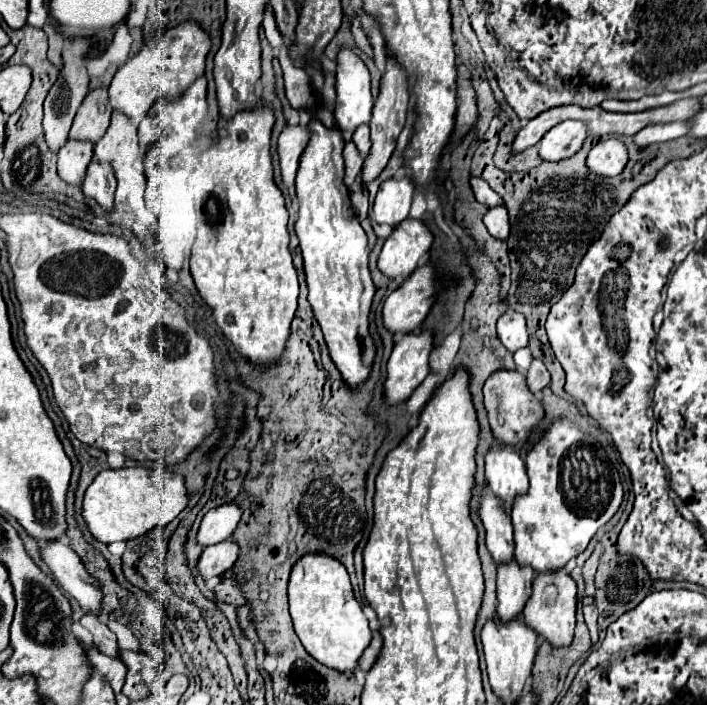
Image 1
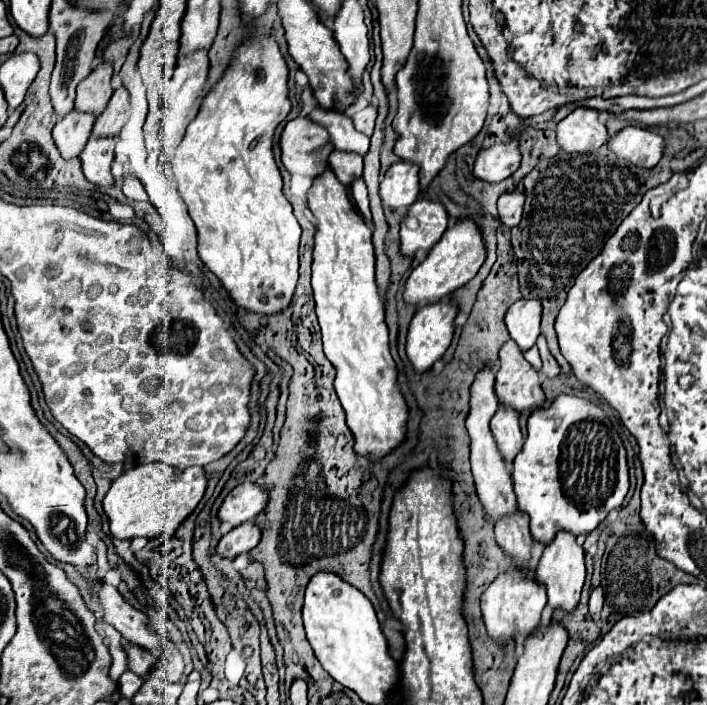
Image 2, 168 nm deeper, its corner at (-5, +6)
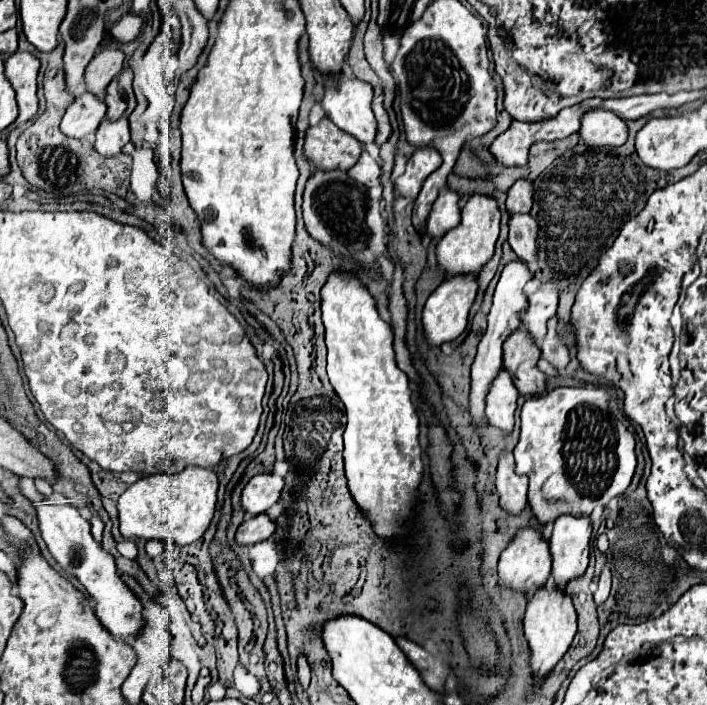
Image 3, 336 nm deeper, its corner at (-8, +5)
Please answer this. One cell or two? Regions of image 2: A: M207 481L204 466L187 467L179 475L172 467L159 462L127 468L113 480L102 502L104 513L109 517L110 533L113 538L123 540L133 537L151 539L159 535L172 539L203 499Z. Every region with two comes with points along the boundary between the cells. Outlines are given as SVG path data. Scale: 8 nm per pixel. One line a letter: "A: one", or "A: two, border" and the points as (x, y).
A: one

